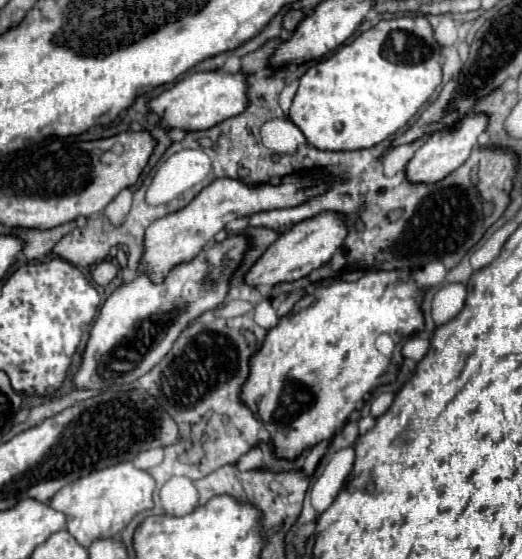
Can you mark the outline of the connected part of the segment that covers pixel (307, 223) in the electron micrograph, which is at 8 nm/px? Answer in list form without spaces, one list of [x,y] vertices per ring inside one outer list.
[[[322,212],[310,220],[304,220],[290,228],[288,232],[280,234],[278,240],[252,264],[252,268],[246,272],[244,282],[248,286],[276,286],[282,282],[294,282],[304,276],[308,276],[312,270],[320,268],[330,260],[330,256],[342,246],[342,240],[346,238],[346,226],[336,212]]]

